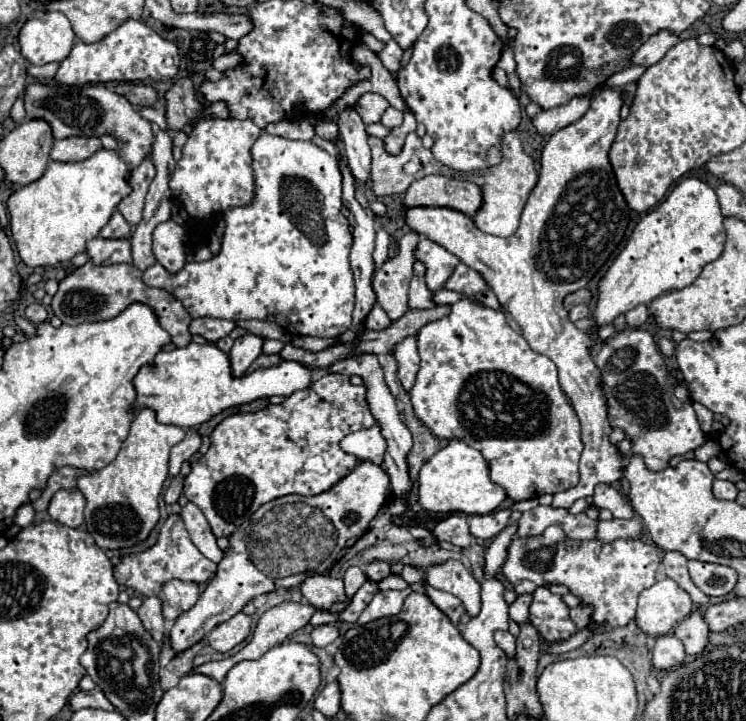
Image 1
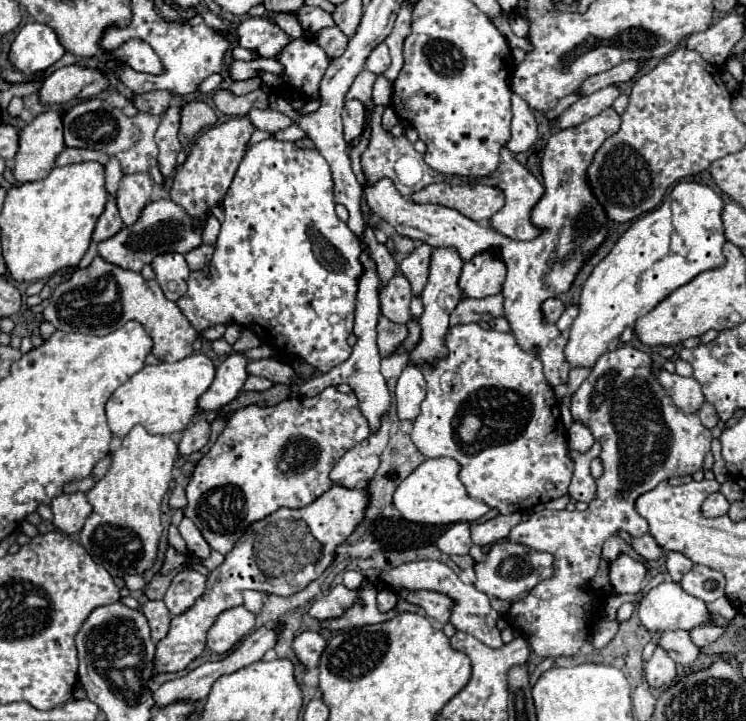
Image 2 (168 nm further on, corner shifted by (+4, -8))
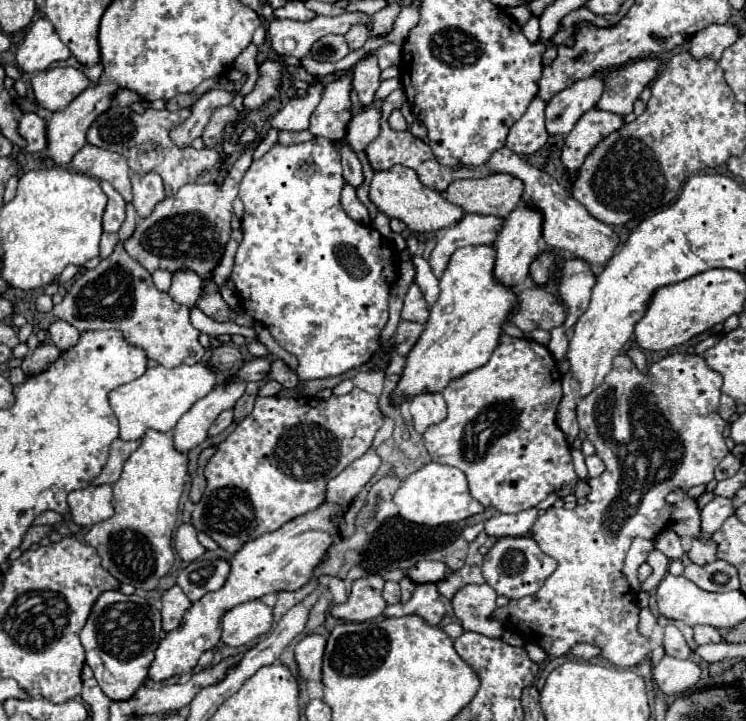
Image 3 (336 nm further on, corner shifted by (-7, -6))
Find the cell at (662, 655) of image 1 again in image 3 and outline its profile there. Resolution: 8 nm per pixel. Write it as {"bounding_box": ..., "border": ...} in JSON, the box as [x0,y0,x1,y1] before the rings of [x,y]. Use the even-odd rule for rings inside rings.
{"bounding_box":[652,655,700,695],"border":[[[664,655],[664,659],[652,669],[652,673],[660,691],[666,695],[674,695],[696,687],[700,667],[690,659],[676,659],[672,655]]]}

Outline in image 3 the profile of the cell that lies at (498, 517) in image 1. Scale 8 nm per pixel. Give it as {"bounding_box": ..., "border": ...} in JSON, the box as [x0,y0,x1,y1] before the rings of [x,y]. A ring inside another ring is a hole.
{"bounding_box":[486,509,536,537],"border":[[[526,509],[526,511],[520,511],[520,513],[514,513],[514,515],[504,515],[504,513],[496,513],[492,519],[486,521],[486,535],[490,537],[518,537],[518,535],[526,535],[530,533],[532,525],[536,521],[536,509]]]}

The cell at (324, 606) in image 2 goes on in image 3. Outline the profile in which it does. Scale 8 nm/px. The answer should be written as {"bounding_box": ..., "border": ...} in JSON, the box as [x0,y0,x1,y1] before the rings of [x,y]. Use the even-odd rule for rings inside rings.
{"bounding_box":[330,575,386,621],"border":[[[368,575],[356,579],[352,583],[352,591],[342,605],[332,605],[330,613],[336,619],[344,621],[368,621],[382,615],[386,601],[382,599],[384,577],[382,575]]]}

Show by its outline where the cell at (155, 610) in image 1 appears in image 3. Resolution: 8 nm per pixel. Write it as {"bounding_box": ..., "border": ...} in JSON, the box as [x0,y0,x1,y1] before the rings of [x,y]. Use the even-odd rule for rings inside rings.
{"bounding_box":[162,585,192,633],"border":[[[178,585],[170,587],[164,595],[162,595],[162,629],[168,633],[168,631],[174,631],[180,621],[182,621],[182,615],[188,611],[192,603],[188,601],[188,597],[182,593],[182,589]]]}

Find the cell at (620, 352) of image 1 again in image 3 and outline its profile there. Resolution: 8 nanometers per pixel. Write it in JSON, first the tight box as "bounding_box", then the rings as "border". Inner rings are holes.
{"bounding_box":[494,353,728,667],"border":[[[620,353],[620,355],[614,359],[614,369],[604,377],[604,383],[600,383],[600,387],[596,387],[590,395],[586,395],[584,399],[578,401],[576,413],[578,413],[580,429],[582,429],[582,431],[586,433],[586,437],[594,443],[596,455],[604,461],[606,471],[604,471],[600,477],[590,479],[592,491],[590,491],[590,495],[586,497],[586,503],[584,503],[582,507],[574,507],[574,509],[550,507],[544,515],[540,515],[540,517],[536,519],[530,537],[536,539],[536,543],[540,543],[540,549],[542,549],[544,553],[548,553],[550,557],[554,557],[554,559],[558,561],[558,567],[556,567],[556,571],[546,579],[546,583],[542,585],[542,589],[540,589],[536,595],[522,597],[522,599],[516,599],[516,601],[510,601],[506,607],[498,607],[498,609],[494,611],[494,617],[502,619],[502,621],[506,621],[506,617],[508,617],[508,621],[510,621],[510,625],[512,625],[514,631],[518,631],[528,643],[540,645],[550,657],[566,655],[566,653],[568,653],[574,645],[578,645],[578,643],[592,643],[592,645],[598,645],[598,647],[602,649],[602,655],[604,655],[608,661],[612,661],[614,665],[620,665],[620,667],[634,667],[634,665],[638,665],[638,663],[652,651],[650,641],[648,641],[646,637],[642,637],[642,635],[638,633],[638,629],[636,629],[638,611],[640,611],[640,609],[638,609],[636,597],[634,597],[634,593],[632,593],[632,589],[630,589],[630,585],[628,585],[628,581],[626,581],[626,577],[624,577],[624,573],[622,573],[622,565],[624,565],[626,551],[628,551],[628,547],[630,547],[630,543],[632,543],[634,537],[654,539],[654,537],[658,535],[658,531],[662,531],[662,529],[668,525],[670,507],[668,507],[668,503],[664,501],[664,497],[666,497],[670,491],[674,491],[674,489],[678,489],[678,487],[684,489],[684,491],[688,491],[688,489],[694,487],[694,485],[710,483],[710,481],[714,479],[714,469],[716,469],[716,465],[728,455],[728,447],[726,447],[726,441],[724,441],[724,435],[722,435],[722,431],[724,431],[724,427],[726,427],[726,421],[724,421],[718,413],[704,415],[704,417],[702,417],[702,415],[672,415],[670,409],[668,409],[668,403],[660,397],[662,393],[660,393],[658,389],[652,389],[652,387],[656,387],[656,383],[652,383],[652,379],[648,379],[644,373],[640,373],[628,355]],[[674,421],[684,421],[684,423],[682,423],[680,427],[676,427]],[[516,627],[518,627],[518,629],[516,629]],[[520,627],[522,627],[522,629],[520,629]]]}

